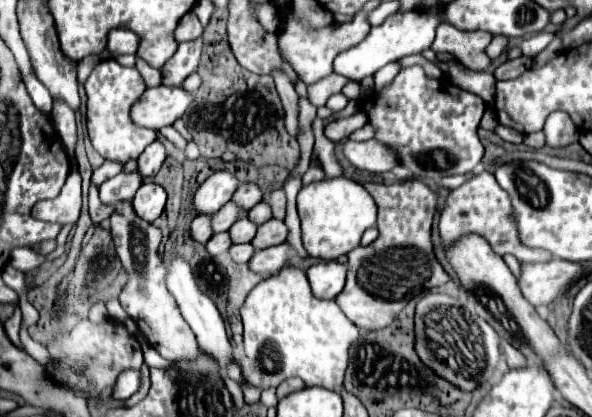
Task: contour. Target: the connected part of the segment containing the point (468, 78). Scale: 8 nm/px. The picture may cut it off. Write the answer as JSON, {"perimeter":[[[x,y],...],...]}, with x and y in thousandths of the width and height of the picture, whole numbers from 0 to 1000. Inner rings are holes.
{"perimeter":[[[757,149],[757,163],[760,163],[760,192],[764,192],[764,201],[807,225],[821,249],[831,249],[834,245],[838,192],[834,192],[831,177],[797,173],[797,168],[784,163],[774,149]]]}

